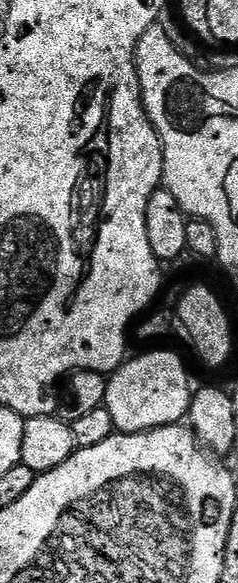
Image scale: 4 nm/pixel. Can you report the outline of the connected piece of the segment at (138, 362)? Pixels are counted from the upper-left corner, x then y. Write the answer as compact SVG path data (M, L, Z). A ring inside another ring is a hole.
M148 352L145 356L136 356L120 365L111 373L104 399L104 407L110 410L110 418L114 418L116 432L149 432L162 426L179 424L188 415L188 407L192 404L193 385L188 385L188 368L172 352Z

